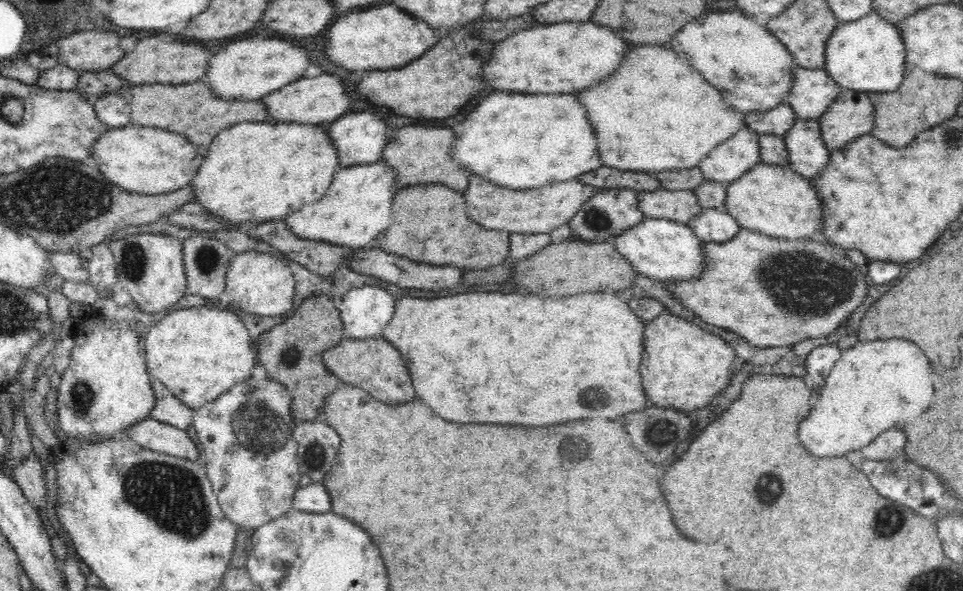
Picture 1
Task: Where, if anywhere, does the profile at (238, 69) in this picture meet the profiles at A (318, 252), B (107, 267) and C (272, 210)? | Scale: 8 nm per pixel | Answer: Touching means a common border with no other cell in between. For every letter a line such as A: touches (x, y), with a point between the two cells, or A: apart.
A: apart
B: apart
C: apart

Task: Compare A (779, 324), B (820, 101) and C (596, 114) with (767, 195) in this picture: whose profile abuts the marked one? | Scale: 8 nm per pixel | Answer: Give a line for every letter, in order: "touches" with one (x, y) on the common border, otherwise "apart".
A: touches (779, 237)
B: apart
C: apart

